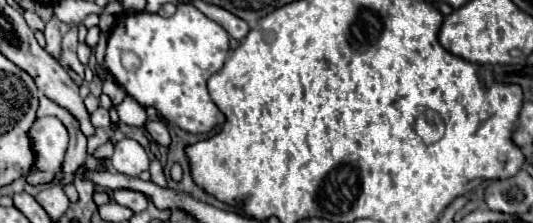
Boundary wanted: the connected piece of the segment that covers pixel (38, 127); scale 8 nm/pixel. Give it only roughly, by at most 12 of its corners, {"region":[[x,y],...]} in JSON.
{"region":[[37,117],[29,129],[35,163],[25,179],[51,183],[69,143],[57,117]]}

